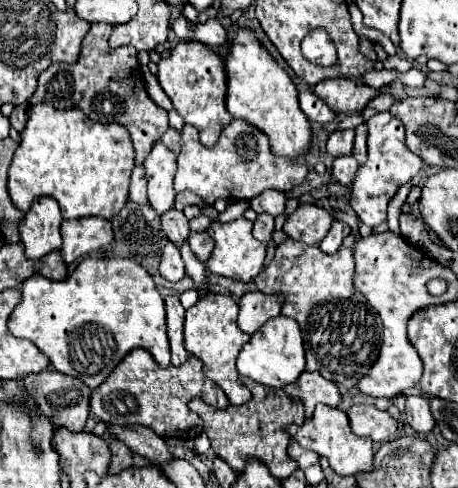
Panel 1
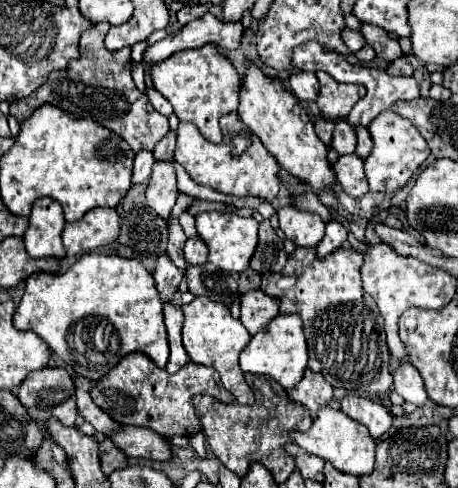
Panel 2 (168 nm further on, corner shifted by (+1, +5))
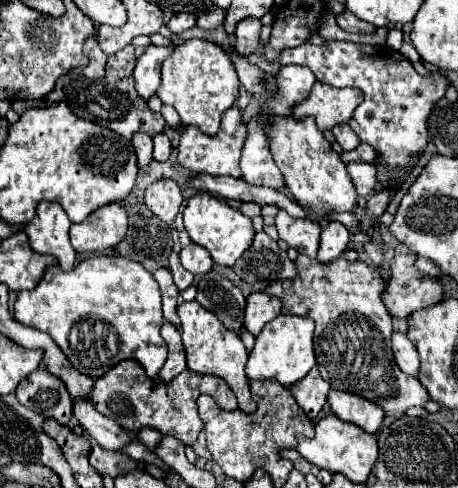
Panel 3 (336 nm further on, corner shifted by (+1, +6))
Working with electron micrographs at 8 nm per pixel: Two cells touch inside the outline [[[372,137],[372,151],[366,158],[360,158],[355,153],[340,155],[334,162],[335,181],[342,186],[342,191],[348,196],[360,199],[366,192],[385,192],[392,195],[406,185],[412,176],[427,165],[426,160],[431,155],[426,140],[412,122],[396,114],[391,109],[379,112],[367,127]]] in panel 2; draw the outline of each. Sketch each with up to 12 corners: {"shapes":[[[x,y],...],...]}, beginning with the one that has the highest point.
{"shapes":[[[391,109],[367,130],[369,190],[392,195],[427,165],[414,124]],[[340,155],[331,165],[342,191],[355,199],[369,192],[363,159]]]}

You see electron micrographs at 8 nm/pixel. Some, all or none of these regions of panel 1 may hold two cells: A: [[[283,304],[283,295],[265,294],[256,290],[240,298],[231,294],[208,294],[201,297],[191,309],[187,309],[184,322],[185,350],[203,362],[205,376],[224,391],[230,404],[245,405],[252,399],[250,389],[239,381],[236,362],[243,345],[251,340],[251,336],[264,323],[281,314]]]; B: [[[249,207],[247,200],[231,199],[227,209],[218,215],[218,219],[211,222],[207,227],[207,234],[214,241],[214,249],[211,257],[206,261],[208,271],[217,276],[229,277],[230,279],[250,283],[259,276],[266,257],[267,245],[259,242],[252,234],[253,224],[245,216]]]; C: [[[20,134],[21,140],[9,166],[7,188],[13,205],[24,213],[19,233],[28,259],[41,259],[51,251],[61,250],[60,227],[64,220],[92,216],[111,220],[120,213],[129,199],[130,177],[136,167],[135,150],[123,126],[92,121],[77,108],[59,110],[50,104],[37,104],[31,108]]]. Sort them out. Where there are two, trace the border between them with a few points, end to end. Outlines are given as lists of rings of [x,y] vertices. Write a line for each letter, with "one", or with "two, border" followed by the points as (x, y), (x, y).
A: two, border (237, 298), (237, 325), (250, 336)
B: two, border (243, 216), (227, 222), (217, 220)
C: two, border (24, 214), (39, 196), (45, 195), (50, 196), (58, 204), (63, 220)

